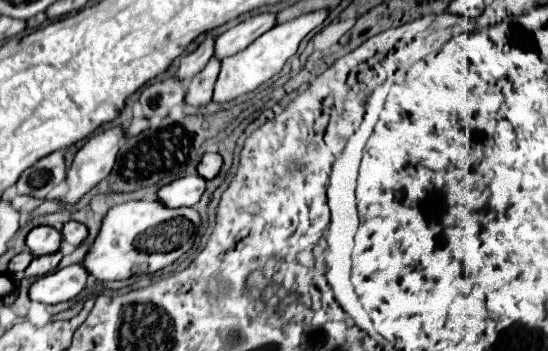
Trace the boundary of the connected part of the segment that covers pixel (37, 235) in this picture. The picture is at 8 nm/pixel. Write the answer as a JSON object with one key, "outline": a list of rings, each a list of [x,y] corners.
{"outline":[[[36,226],[26,236],[26,248],[34,256],[52,254],[60,248],[60,232],[54,230],[52,226]]]}

